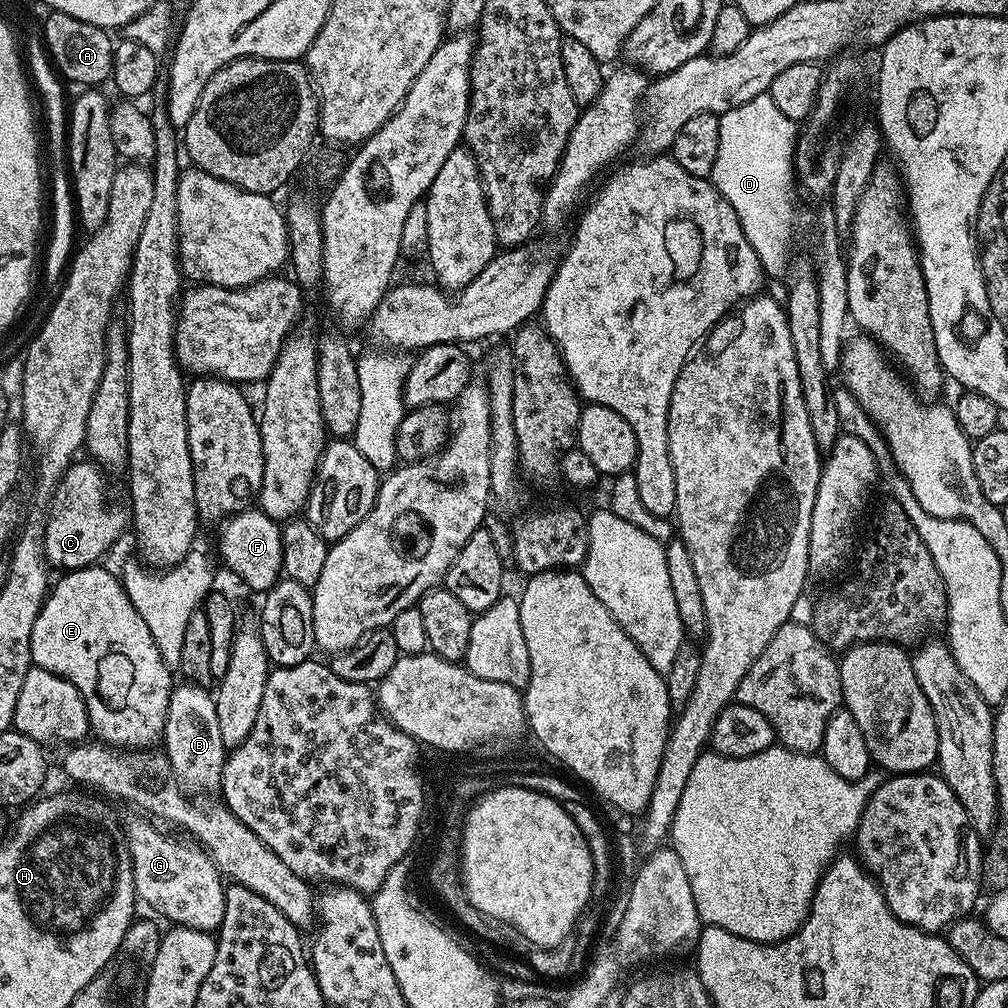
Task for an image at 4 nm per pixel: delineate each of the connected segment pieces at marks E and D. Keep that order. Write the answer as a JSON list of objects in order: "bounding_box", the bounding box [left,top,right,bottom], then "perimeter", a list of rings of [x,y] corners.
[{"bounding_box":[30,566,174,750],"perimeter":[[[104,566],[74,568],[65,571],[61,575],[64,577],[57,584],[55,581],[51,585],[48,595],[44,598],[44,604],[40,607],[38,618],[34,618],[34,630],[30,630],[30,654],[32,655],[32,662],[35,667],[42,670],[50,670],[50,674],[58,674],[66,682],[70,682],[79,690],[86,702],[88,726],[94,733],[95,739],[105,744],[111,744],[112,747],[121,750],[148,750],[153,746],[159,745],[164,735],[166,710],[170,706],[170,694],[174,687],[174,679],[172,680],[173,669],[162,658],[162,654],[158,650],[158,642],[154,642],[154,634],[150,634],[150,626],[146,626],[142,614],[138,614],[138,610],[134,610],[134,602],[130,602],[121,577],[117,573],[115,576],[114,573],[107,572],[106,569],[100,567]]]},{"bounding_box":[709,93,799,277],"perimeter":[[[768,93],[759,95],[750,102],[735,107],[734,110],[721,113],[719,117],[718,153],[709,179],[722,196],[735,207],[746,240],[764,267],[765,277],[787,277],[790,269],[790,242],[796,220],[795,149],[799,136],[797,121],[782,114],[782,110],[775,105]]]}]

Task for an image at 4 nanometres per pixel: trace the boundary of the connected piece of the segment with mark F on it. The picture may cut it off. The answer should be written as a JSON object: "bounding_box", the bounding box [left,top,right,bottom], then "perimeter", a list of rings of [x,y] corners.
{"bounding_box":[219,507,284,592],"perimeter":[[[259,507],[247,508],[229,516],[219,525],[220,556],[224,564],[252,592],[269,592],[282,578],[284,562],[282,560],[281,525],[261,512]]]}

